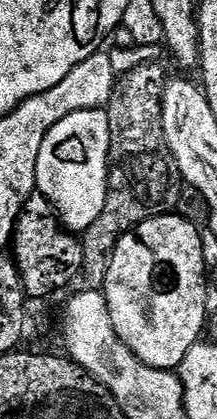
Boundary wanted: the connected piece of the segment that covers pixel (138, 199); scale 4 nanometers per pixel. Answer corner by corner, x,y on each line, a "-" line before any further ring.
141,64
118,79
107,105
109,113
109,129
111,130
111,146
109,147
109,193
103,206
103,214
91,222
91,226
80,237
83,246
83,280
93,290
104,289
107,270
111,270
111,258
119,238
125,232
138,226
153,216
172,213
181,200
183,181
181,171
167,146
167,138
163,134
163,94
167,83
167,75
157,64

